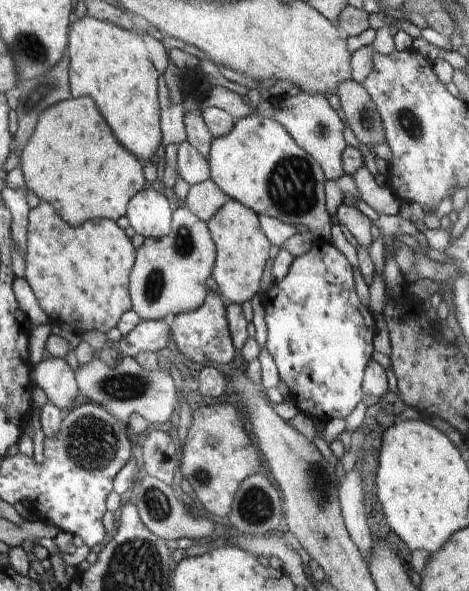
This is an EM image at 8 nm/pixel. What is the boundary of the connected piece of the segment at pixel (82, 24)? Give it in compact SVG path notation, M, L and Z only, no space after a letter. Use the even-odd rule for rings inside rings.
M85 16L69 25L66 55L73 98L91 97L109 123L115 139L137 159L150 162L163 140L157 87L160 74L149 60L142 35Z

